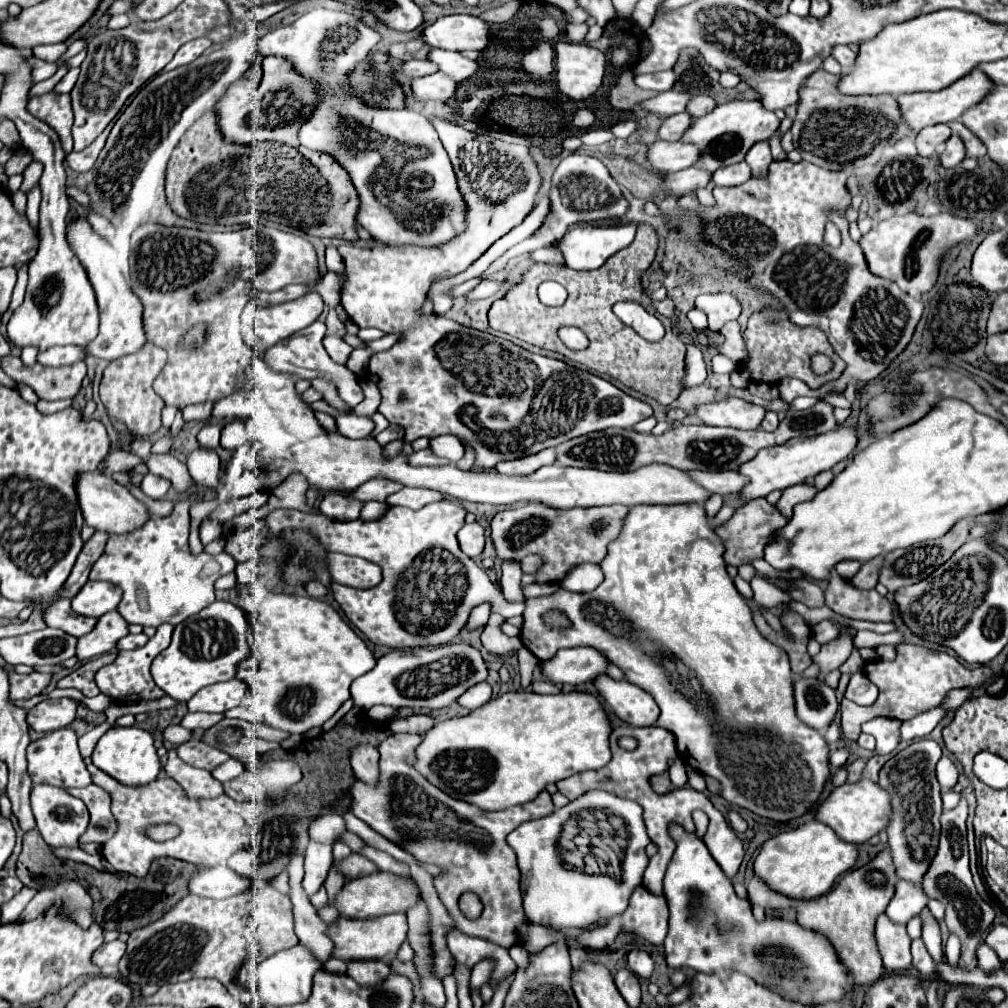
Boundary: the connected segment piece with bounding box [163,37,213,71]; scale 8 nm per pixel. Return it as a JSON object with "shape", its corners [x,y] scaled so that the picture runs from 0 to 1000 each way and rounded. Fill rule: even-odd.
{"shape":[[[197,37],[197,39],[191,39],[191,41],[188,41],[188,43],[184,43],[184,45],[174,53],[174,57],[168,61],[168,64],[166,64],[162,70],[170,70],[170,68],[176,68],[176,66],[180,66],[180,64],[186,64],[186,63],[193,61],[193,59],[195,59],[197,55],[201,55],[209,45],[211,45],[211,41],[205,39],[205,37]]]}

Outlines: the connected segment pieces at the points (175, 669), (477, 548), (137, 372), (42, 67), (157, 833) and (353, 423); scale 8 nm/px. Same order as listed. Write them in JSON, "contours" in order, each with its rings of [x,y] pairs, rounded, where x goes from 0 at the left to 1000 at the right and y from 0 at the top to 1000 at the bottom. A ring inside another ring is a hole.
{"contours":[[[[223,596],[209,598],[205,604],[174,622],[170,640],[158,648],[150,660],[154,678],[164,684],[170,693],[188,695],[197,684],[231,674],[235,658],[249,648],[245,624],[245,612],[237,602]]],[[[471,517],[471,519],[461,519],[457,525],[455,525],[455,529],[453,529],[453,535],[455,535],[455,541],[457,541],[457,547],[463,551],[463,553],[467,553],[467,555],[471,555],[473,551],[477,551],[477,547],[479,547],[479,543],[481,543],[481,527],[479,527],[479,523]]],[[[148,342],[134,352],[126,352],[116,358],[110,358],[102,370],[98,384],[100,398],[106,404],[108,412],[120,416],[126,422],[130,434],[144,434],[160,424],[160,408],[164,404],[164,398],[152,388],[150,382],[154,374],[160,370],[160,366],[164,364],[164,360],[166,360],[166,350],[156,342],[154,344]]],[[[33,57],[31,64],[33,64],[33,82],[49,78],[57,70],[57,63],[47,63],[47,61],[41,61],[37,57]]],[[[156,818],[148,822],[148,830],[152,830],[154,834],[166,834],[172,832],[174,828],[178,828],[178,822],[174,818]]],[[[342,410],[342,412],[336,412],[334,416],[334,428],[340,432],[340,434],[346,434],[346,436],[360,436],[364,434],[368,428],[370,428],[370,418],[366,414],[356,414],[352,410]]]]}

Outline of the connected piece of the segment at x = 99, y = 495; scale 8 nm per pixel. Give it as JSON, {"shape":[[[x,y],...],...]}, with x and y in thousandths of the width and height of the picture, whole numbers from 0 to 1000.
{"shape":[[[98,467],[82,469],[76,479],[76,489],[78,489],[78,499],[84,511],[84,519],[96,527],[104,527],[110,531],[126,531],[140,525],[152,513],[146,501],[136,497],[124,481],[112,477],[110,473]]]}

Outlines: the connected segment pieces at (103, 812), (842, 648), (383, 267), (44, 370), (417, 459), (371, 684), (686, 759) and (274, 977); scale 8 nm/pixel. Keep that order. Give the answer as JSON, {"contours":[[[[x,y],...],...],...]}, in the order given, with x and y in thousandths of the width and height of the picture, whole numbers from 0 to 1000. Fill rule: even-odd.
{"contours":[[[[94,777],[82,783],[66,783],[66,787],[70,787],[72,791],[78,791],[90,807],[90,816],[78,834],[98,836],[98,838],[108,834],[116,824],[116,814],[110,807],[110,789],[104,783],[98,783],[98,779]]],[[[836,622],[836,624],[832,626],[830,634],[822,636],[820,640],[816,640],[816,642],[814,642],[814,648],[807,652],[807,658],[814,662],[814,668],[813,668],[811,674],[816,676],[816,672],[818,672],[822,666],[832,664],[832,662],[840,656],[840,652],[844,650],[844,646],[846,646],[846,626]]],[[[439,116],[426,118],[436,132],[439,146],[443,148],[449,168],[455,178],[455,188],[463,199],[463,227],[461,231],[449,235],[447,239],[422,247],[422,245],[366,245],[356,247],[350,243],[336,245],[336,251],[344,263],[344,283],[338,295],[338,303],[344,309],[346,316],[354,324],[372,324],[380,330],[392,330],[396,334],[394,342],[390,342],[382,350],[374,350],[365,361],[366,376],[378,388],[376,410],[392,422],[402,426],[402,438],[408,439],[416,434],[430,436],[432,432],[447,430],[453,432],[461,441],[471,445],[471,463],[489,465],[497,457],[517,455],[523,451],[531,451],[543,443],[553,443],[559,438],[598,428],[604,424],[624,426],[636,416],[648,412],[646,402],[624,394],[604,378],[586,372],[578,366],[572,366],[561,358],[545,356],[539,352],[531,352],[507,338],[495,336],[487,330],[471,328],[465,324],[457,324],[453,318],[428,311],[418,313],[418,305],[424,297],[424,289],[432,279],[451,275],[459,271],[471,257],[475,257],[493,237],[503,233],[509,225],[519,221],[519,217],[529,209],[533,191],[537,188],[537,172],[533,162],[529,160],[525,148],[521,144],[499,142],[495,138],[487,138],[481,142],[467,130],[443,120]]],[[[13,352],[5,354],[1,358],[1,364],[17,380],[29,382],[41,396],[47,396],[47,398],[74,394],[86,370],[86,364],[82,358],[66,364],[43,364],[39,360],[27,364],[19,354],[13,354]]],[[[420,445],[420,447],[412,447],[404,453],[404,459],[406,461],[412,461],[412,463],[432,463],[432,461],[443,461],[445,457],[439,457],[436,453],[432,453],[428,449],[428,445]]],[[[447,638],[432,644],[398,644],[380,650],[366,668],[352,674],[348,680],[348,691],[358,703],[368,703],[370,699],[386,699],[392,703],[439,703],[453,695],[465,682],[481,674],[481,656],[465,638]]],[[[686,499],[686,501],[630,501],[626,503],[618,527],[612,533],[612,537],[608,537],[604,541],[604,549],[602,553],[596,557],[596,564],[600,568],[598,578],[586,586],[586,588],[566,588],[561,584],[555,584],[551,590],[547,592],[535,592],[535,594],[523,594],[521,596],[521,608],[519,608],[519,622],[517,622],[517,636],[519,640],[535,654],[535,656],[545,656],[555,644],[563,644],[563,642],[588,642],[594,644],[596,648],[602,650],[602,654],[606,658],[610,658],[612,662],[618,664],[620,674],[626,676],[628,680],[640,684],[644,689],[648,689],[650,697],[656,703],[656,709],[652,713],[652,719],[658,723],[664,723],[670,733],[672,733],[672,745],[674,751],[680,759],[686,759],[688,763],[709,771],[715,781],[717,781],[717,793],[737,801],[741,805],[751,807],[753,811],[765,813],[765,814],[785,814],[791,811],[797,811],[801,805],[805,805],[811,795],[813,789],[818,783],[818,777],[824,771],[824,763],[822,763],[822,739],[816,733],[816,729],[813,725],[809,725],[803,719],[797,719],[797,715],[793,715],[791,707],[789,707],[789,693],[787,693],[787,670],[783,664],[783,652],[781,648],[767,640],[765,636],[761,636],[749,622],[743,600],[739,598],[737,592],[733,592],[727,574],[721,570],[719,566],[719,557],[717,557],[717,537],[713,537],[711,529],[701,521],[701,511],[697,507],[697,501],[693,499]],[[543,606],[557,606],[563,614],[564,614],[564,622],[555,624],[555,622],[545,622],[539,616],[539,610]]],[[[301,938],[289,939],[285,943],[277,943],[271,949],[259,953],[255,957],[259,997],[281,999],[281,997],[291,997],[291,995],[305,993],[305,989],[309,987],[309,979],[311,979],[311,967],[316,961],[318,961],[318,955]]]]}

